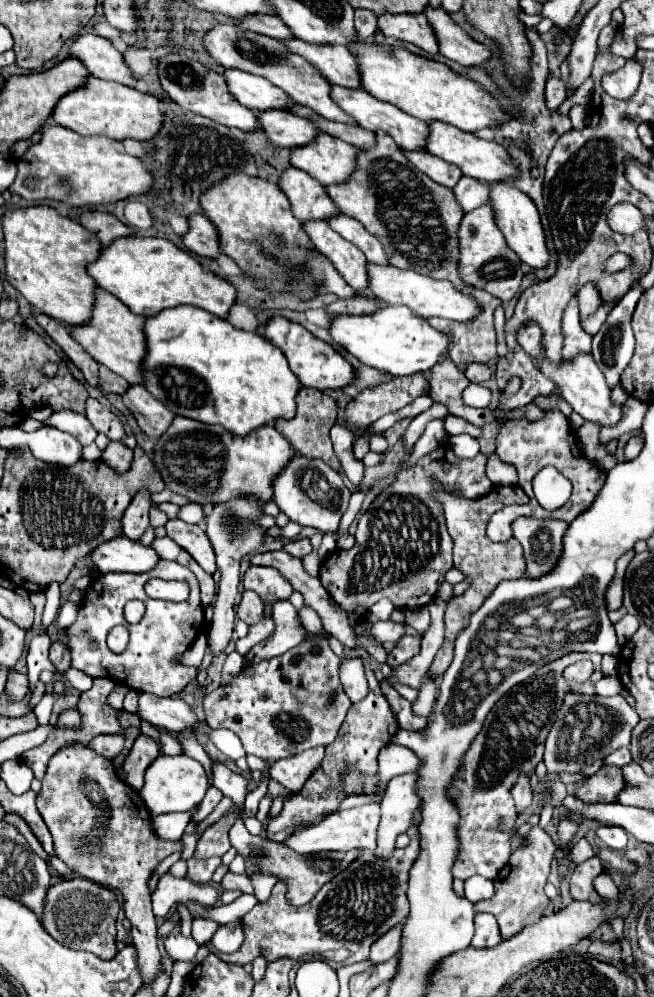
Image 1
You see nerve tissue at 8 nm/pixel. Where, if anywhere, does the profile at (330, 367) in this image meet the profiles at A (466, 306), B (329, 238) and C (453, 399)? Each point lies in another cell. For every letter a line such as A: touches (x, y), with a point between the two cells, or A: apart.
A: apart
B: apart
C: apart

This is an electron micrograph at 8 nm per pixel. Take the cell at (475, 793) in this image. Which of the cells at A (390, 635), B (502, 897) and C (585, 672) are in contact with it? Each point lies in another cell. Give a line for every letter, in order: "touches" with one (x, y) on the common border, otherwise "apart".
A: apart
B: touches (505, 865)
C: touches (583, 659)

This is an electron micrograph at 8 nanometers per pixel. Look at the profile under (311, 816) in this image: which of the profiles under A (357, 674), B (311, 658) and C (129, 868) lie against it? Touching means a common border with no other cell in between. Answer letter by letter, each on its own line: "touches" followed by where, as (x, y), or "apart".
A: touches (368, 684)
B: touches (340, 726)
C: apart

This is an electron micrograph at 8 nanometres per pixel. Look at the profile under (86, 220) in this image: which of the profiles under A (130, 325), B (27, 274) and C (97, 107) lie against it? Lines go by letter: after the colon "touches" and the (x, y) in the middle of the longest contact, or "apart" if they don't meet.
A: apart
B: touches (90, 231)
C: apart

